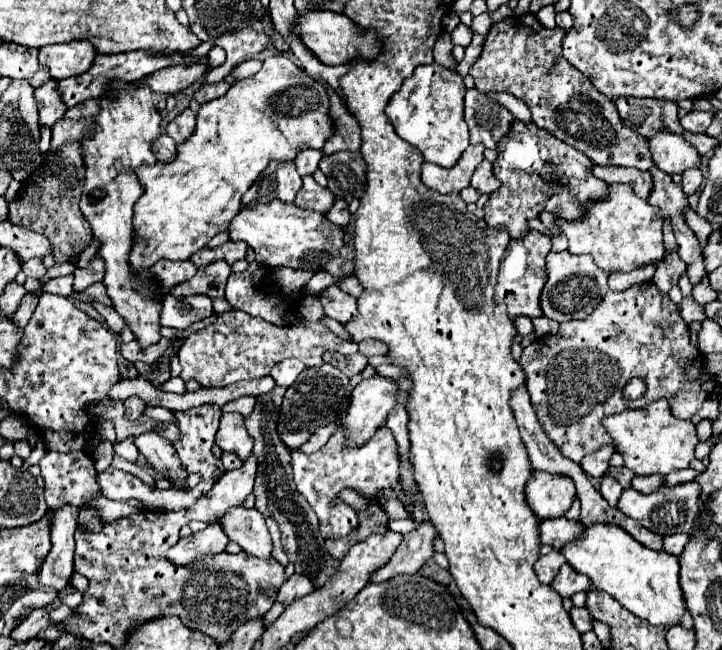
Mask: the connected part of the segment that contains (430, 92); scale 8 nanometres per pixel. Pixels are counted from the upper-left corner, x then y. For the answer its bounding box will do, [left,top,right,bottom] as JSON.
[386,63,470,169]

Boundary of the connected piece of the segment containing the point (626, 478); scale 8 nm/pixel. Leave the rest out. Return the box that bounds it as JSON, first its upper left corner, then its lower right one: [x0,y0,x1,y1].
[608,467,634,489]

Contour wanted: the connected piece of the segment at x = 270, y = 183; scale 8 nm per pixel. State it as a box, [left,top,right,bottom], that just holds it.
[242,161,302,207]

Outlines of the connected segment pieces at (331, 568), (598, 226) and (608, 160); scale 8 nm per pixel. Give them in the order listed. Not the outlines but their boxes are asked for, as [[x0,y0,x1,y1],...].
[[244,387,340,589],[556,185,666,273],[470,13,654,171]]

